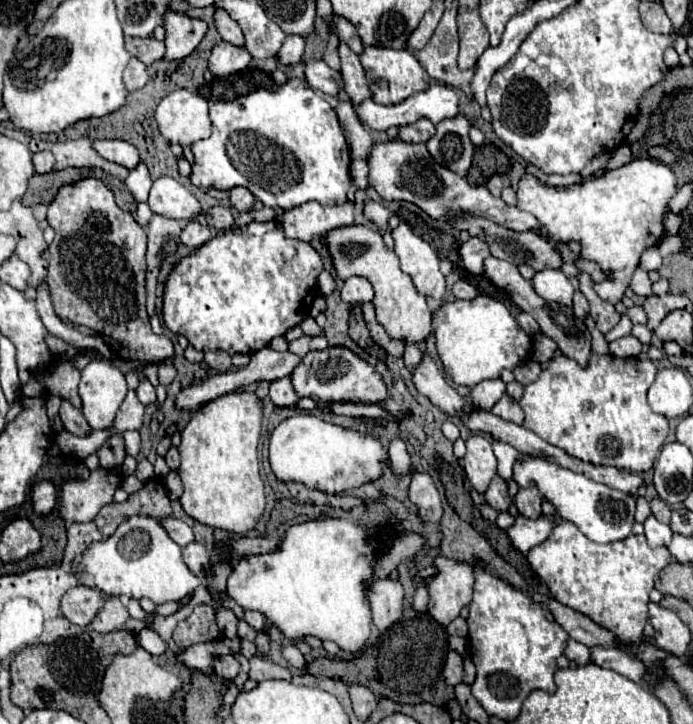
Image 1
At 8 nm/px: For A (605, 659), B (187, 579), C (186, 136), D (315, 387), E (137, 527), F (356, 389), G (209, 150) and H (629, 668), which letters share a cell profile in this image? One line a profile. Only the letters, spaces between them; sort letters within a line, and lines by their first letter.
A H
B E
C
D F
G

